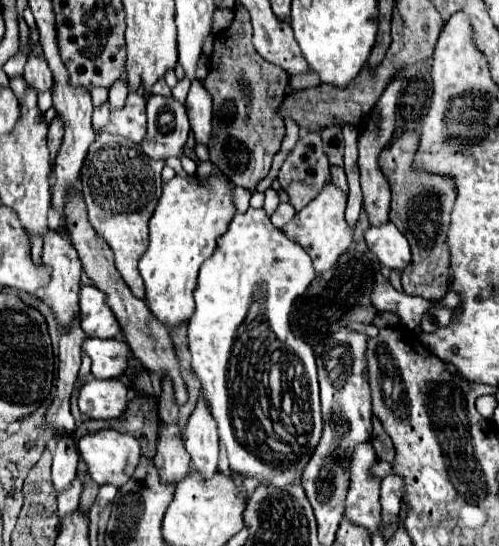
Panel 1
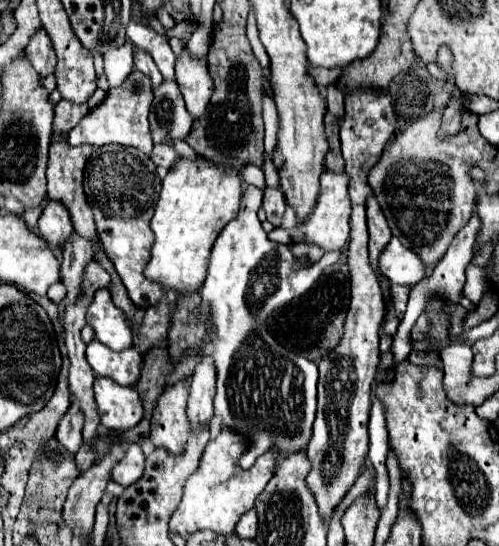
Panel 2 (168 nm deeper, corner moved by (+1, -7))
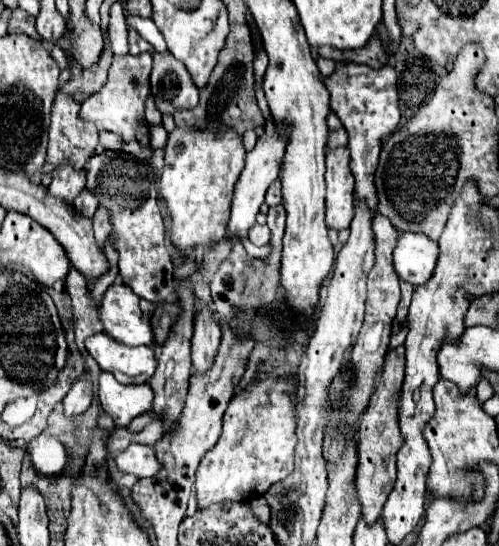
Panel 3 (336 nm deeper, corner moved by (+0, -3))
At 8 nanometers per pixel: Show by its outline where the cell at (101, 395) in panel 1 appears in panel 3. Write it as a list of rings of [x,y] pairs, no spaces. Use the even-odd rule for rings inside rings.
[[[110,373],[100,375],[98,387],[102,409],[114,419],[114,425],[126,427],[134,417],[152,409],[150,385],[122,385]]]

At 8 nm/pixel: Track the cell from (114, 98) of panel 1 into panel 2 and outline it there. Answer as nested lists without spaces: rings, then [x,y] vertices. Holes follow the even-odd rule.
[[[125,43],[119,49],[105,53],[105,77],[109,81],[109,89],[121,87],[125,79],[133,73],[133,45]]]

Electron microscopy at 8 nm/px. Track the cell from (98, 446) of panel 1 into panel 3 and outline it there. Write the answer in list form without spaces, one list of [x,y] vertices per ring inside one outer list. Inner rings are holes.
[[[132,443],[126,451],[122,451],[122,455],[116,455],[116,465],[122,473],[136,477],[152,477],[162,467],[154,455],[154,449],[138,443]]]

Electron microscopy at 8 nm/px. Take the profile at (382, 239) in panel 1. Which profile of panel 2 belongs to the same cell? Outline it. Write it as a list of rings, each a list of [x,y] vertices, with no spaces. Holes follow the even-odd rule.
[[[393,237],[387,247],[379,255],[379,271],[389,283],[399,285],[415,285],[425,277],[425,267],[415,251],[401,245],[397,237]]]

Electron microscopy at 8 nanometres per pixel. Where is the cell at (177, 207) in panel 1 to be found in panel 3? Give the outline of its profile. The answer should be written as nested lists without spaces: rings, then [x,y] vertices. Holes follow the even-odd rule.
[[[174,127],[164,147],[164,171],[160,175],[160,197],[170,215],[170,241],[178,249],[212,245],[226,237],[234,185],[244,167],[242,137],[234,131],[192,131]]]

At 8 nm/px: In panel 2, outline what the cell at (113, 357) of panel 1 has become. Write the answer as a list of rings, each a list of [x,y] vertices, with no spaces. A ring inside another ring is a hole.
[[[91,341],[87,345],[87,361],[99,377],[109,377],[119,385],[131,385],[141,375],[143,357],[133,347],[111,351],[103,343]]]

